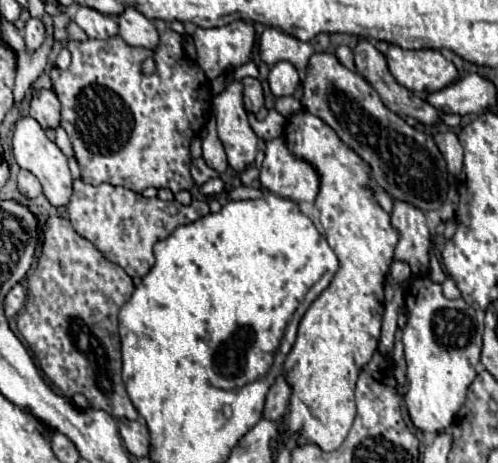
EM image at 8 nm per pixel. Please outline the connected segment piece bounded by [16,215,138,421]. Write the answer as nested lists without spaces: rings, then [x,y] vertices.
[[[48,217],[42,227],[42,249],[38,255],[38,265],[28,273],[28,297],[18,313],[18,331],[34,353],[44,375],[60,389],[60,393],[70,399],[76,393],[82,393],[92,409],[102,409],[114,419],[138,419],[124,383],[122,383],[122,357],[120,357],[120,335],[118,335],[118,311],[130,299],[134,283],[128,273],[116,263],[104,259],[104,255],[84,237],[80,237],[70,219],[66,217]]]

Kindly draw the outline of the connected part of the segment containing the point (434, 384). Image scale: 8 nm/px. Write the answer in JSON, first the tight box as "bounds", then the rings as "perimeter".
{"bounds":[402,277,482,435],"perimeter":[[[418,277],[410,285],[406,293],[406,313],[408,323],[402,331],[402,345],[404,345],[404,357],[408,365],[408,393],[406,393],[406,409],[422,433],[438,435],[438,431],[446,431],[456,413],[460,411],[462,403],[466,401],[466,391],[470,383],[476,379],[476,365],[480,363],[480,349],[482,349],[482,333],[476,331],[476,311],[466,305],[462,299],[446,299],[442,295],[442,287],[432,283],[428,277]]]}

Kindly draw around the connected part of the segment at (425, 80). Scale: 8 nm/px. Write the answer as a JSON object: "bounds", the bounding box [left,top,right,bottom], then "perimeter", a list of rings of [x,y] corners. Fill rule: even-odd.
{"bounds":[386,45,458,93],"perimeter":[[[390,45],[386,59],[396,81],[416,93],[424,93],[424,89],[440,91],[458,75],[454,63],[438,49],[408,51],[398,45]]]}

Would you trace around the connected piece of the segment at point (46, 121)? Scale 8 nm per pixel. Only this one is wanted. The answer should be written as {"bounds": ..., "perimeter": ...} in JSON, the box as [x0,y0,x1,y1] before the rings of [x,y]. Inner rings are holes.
{"bounds":[30,91,60,129],"perimeter":[[[38,91],[30,103],[30,115],[40,123],[42,129],[58,129],[60,127],[60,101],[54,91]]]}

